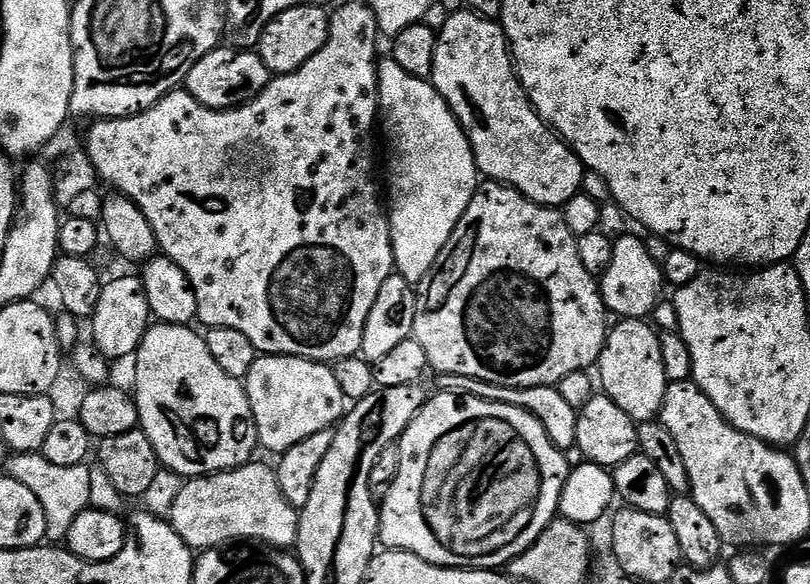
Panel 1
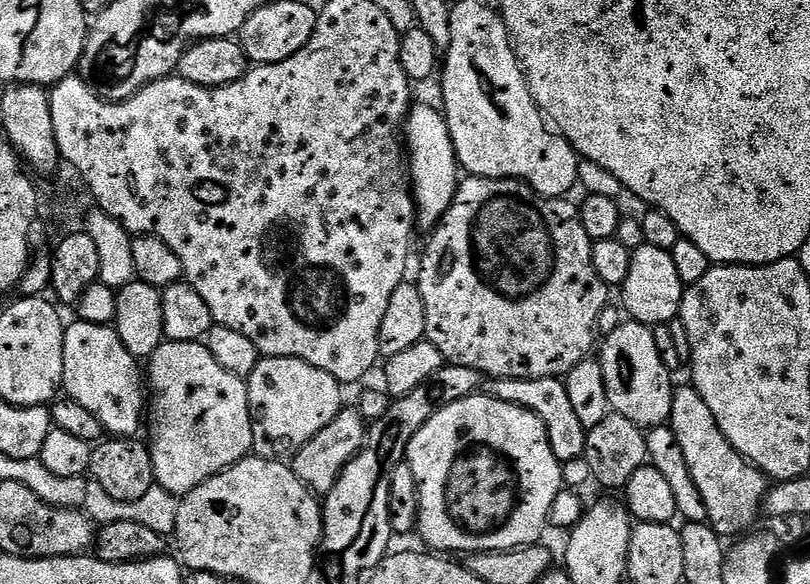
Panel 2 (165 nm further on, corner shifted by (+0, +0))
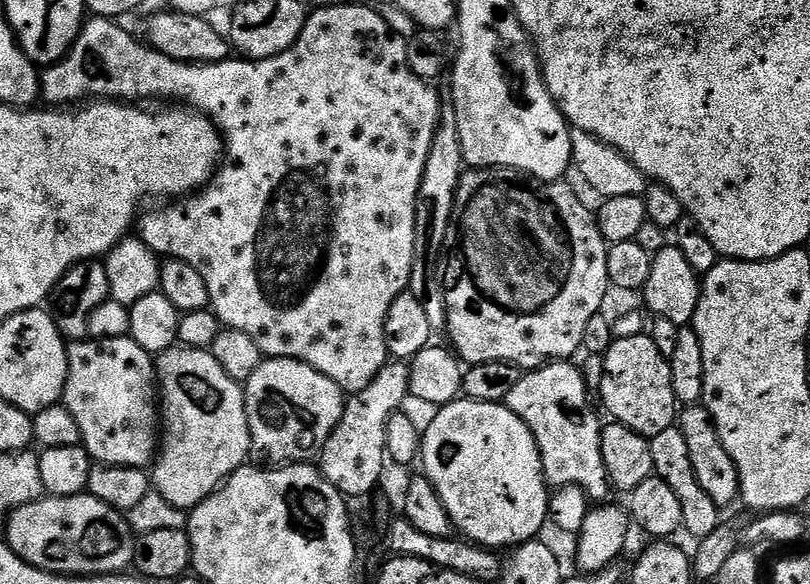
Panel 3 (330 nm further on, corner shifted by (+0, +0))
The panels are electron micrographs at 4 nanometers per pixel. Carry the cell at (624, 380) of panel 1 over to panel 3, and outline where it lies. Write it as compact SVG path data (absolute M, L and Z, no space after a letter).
M651 335L613 339L602 359L604 377L598 395L604 399L604 408L615 423L625 424L639 436L649 438L677 423L678 405L670 378L669 357L663 356L658 346L654 346Z

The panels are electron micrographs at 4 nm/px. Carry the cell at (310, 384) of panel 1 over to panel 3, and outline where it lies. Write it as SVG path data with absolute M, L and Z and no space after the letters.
M261 359L243 389L252 443L250 456L260 466L287 466L307 461L311 452L319 453L338 426L346 403L346 394L334 381L301 360Z

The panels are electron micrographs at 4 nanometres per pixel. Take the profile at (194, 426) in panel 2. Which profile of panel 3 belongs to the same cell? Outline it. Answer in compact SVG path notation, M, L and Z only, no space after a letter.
M174 347L169 352L159 353L155 365L158 392L162 397L162 439L150 468L150 479L154 491L170 505L191 510L215 492L233 472L245 467L249 459L252 443L244 409L244 389L218 366L211 351L202 348Z

